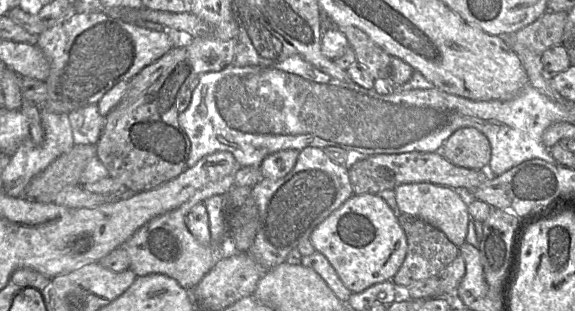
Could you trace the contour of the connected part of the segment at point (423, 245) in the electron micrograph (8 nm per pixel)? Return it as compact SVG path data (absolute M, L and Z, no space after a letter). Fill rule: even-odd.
M402 212L398 216L398 221L407 237L408 250L401 268L392 279L395 285L408 288L417 281L438 277L459 255L459 248L434 226Z

